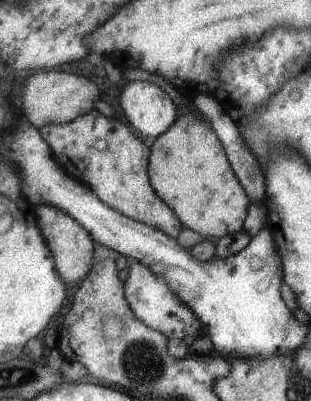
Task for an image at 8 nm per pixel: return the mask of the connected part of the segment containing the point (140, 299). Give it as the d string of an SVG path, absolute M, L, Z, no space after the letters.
M133 261L130 268L124 271L126 281L124 284L124 296L130 304L130 308L139 321L142 321L147 328L154 332L161 333L162 336L181 339L185 336L205 336L201 322L197 320L191 310L182 301L179 301L169 289L166 288L165 281L153 270L147 269L145 265Z

